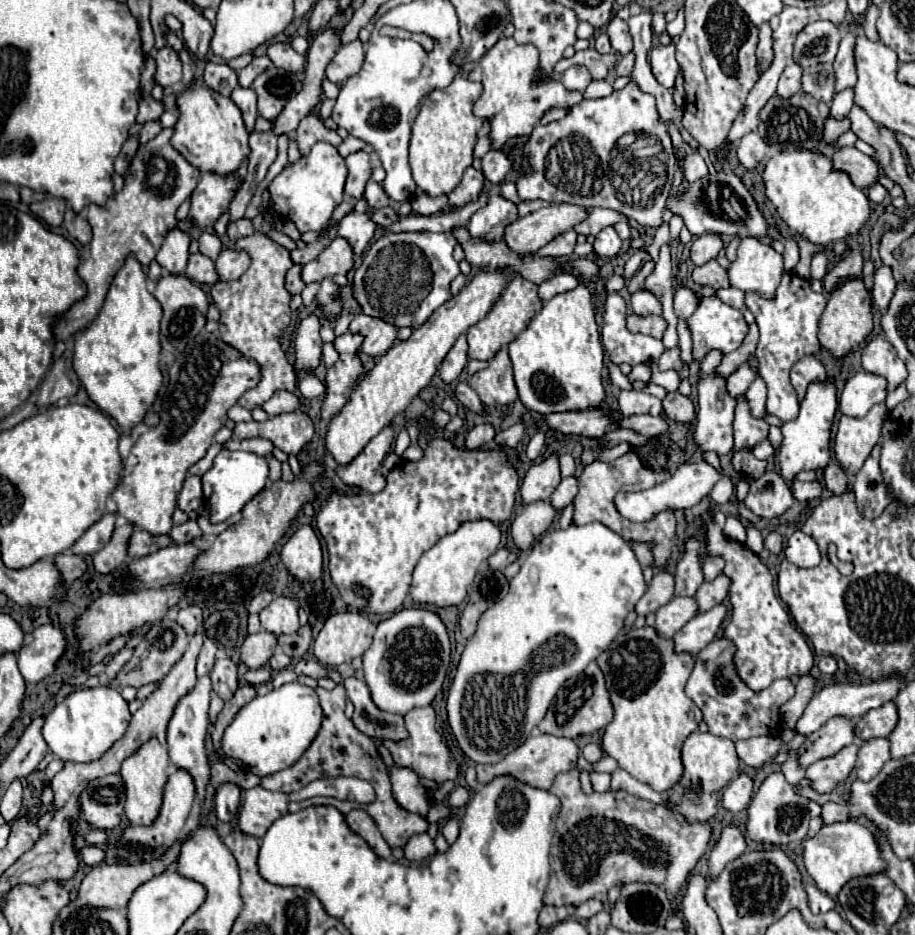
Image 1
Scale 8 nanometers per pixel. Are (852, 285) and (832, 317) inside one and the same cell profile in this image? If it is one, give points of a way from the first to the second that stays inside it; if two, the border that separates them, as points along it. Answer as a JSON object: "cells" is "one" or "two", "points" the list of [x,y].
{"cells":"one","points":[[829,312]]}

